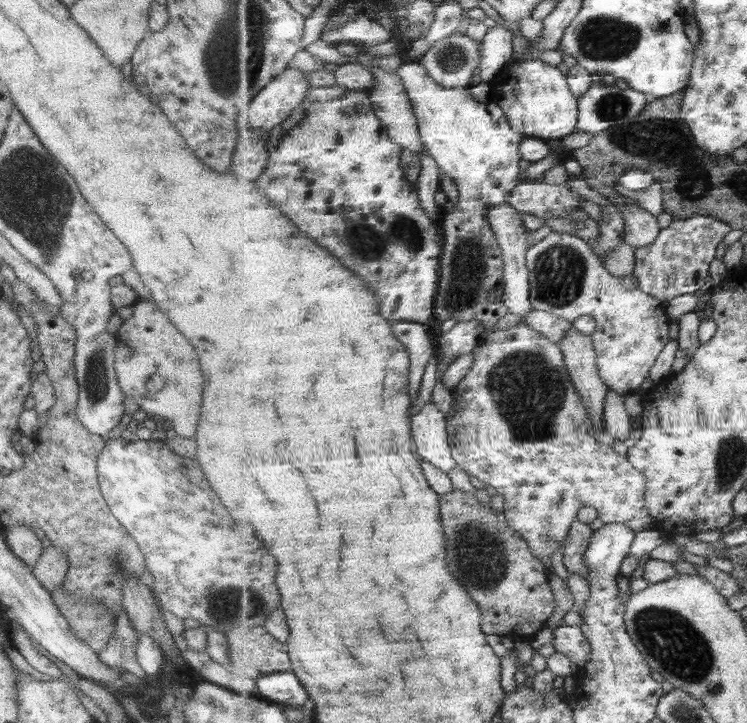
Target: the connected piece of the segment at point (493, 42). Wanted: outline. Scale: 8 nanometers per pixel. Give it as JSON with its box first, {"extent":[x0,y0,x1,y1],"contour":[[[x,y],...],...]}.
{"extent":[480,24,514,83],"contour":[[[506,24],[489,27],[481,44],[480,78],[492,83],[495,76],[509,68],[514,58],[514,32]]]}

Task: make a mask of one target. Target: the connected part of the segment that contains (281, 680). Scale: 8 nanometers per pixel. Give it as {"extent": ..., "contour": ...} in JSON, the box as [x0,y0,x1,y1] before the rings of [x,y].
{"extent":[257,672,309,706],"contour":[[[291,672],[267,674],[257,679],[258,696],[274,704],[305,706],[309,702],[309,694],[299,682],[297,675]]]}

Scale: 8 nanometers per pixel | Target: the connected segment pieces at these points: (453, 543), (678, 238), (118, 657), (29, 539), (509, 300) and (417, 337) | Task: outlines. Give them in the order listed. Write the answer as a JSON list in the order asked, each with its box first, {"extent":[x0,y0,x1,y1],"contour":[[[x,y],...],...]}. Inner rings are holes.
[{"extent":[440,489,556,639],"contour":[[[453,489],[451,493],[440,497],[443,514],[443,524],[447,532],[447,564],[451,572],[463,586],[467,586],[467,593],[478,603],[482,614],[482,629],[485,634],[496,634],[500,637],[514,639],[515,636],[534,637],[539,630],[543,630],[547,620],[556,610],[556,598],[550,586],[550,576],[543,561],[531,551],[527,539],[513,529],[503,512],[495,514],[489,504],[483,505],[476,495]]]},{"extent":[632,217,731,303],"contour":[[[713,217],[674,218],[661,228],[659,237],[648,248],[635,249],[637,266],[632,275],[637,277],[639,288],[665,303],[677,296],[706,289],[711,262],[717,256],[719,244],[731,230],[726,222]]]},{"extent":[96,610,146,688],"contour":[[[120,610],[118,618],[116,618],[115,628],[113,628],[111,634],[106,650],[97,653],[96,658],[99,659],[101,664],[107,664],[109,668],[122,667],[125,672],[135,674],[139,678],[139,682],[136,684],[145,688],[146,674],[141,670],[141,666],[137,664],[137,660],[134,658],[138,632],[131,628],[130,621],[124,610]],[[113,635],[117,635],[120,639],[113,640]]]},{"extent":[5,523,43,569],"contour":[[[13,523],[6,529],[5,543],[7,543],[7,548],[21,560],[21,563],[25,563],[25,567],[32,569],[43,550],[41,541],[33,533],[33,530],[25,527],[22,523]]]},{"extent":[489,202,534,321],"contour":[[[508,202],[491,208],[489,222],[505,258],[505,286],[507,286],[505,287],[505,304],[509,308],[509,313],[519,314],[525,321],[531,308],[534,308],[530,295],[530,270],[527,266],[528,249],[531,248],[529,245],[531,231],[523,222],[522,213],[519,213],[519,210],[513,208]]]},{"extent":[393,322,437,400],"contour":[[[393,322],[395,336],[407,346],[411,354],[410,392],[412,400],[419,398],[425,368],[431,357],[437,357],[433,338],[429,338],[429,326],[419,322]]]}]

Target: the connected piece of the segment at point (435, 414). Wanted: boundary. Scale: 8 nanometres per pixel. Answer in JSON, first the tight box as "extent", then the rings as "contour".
{"extent":[412,398,458,473],"contour":[[[431,398],[419,413],[412,416],[412,430],[419,457],[427,459],[445,473],[458,465],[451,450],[447,415],[437,408],[437,404]]]}

